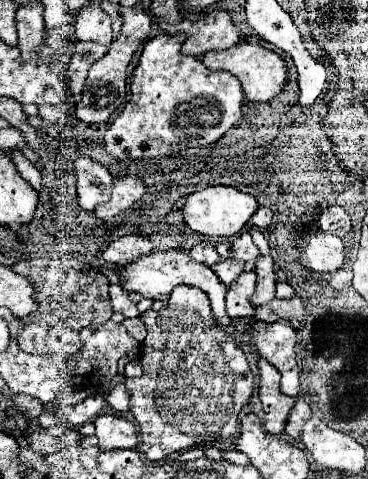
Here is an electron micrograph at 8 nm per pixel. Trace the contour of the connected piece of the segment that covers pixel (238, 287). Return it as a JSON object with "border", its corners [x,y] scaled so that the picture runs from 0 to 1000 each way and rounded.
{"border":[[[658,568],[614,610],[614,656],[625,664],[663,664],[690,660],[690,639],[679,635],[679,618],[690,610],[696,576],[690,568]]]}

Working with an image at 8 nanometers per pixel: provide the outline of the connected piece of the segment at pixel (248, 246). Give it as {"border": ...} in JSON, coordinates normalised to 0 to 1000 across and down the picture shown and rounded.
{"border":[[[663,484],[630,501],[603,501],[587,509],[587,522],[603,539],[647,539],[647,543],[663,543],[668,555],[663,564],[690,564],[690,547],[696,539],[707,534],[696,509],[685,505],[679,489]]]}

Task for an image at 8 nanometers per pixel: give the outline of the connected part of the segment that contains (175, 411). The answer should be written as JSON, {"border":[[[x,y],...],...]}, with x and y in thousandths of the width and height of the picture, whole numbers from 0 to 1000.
{"border":[[[484,597],[457,626],[418,630],[386,664],[402,689],[375,739],[386,785],[342,793],[342,810],[359,827],[353,860],[380,889],[380,935],[391,952],[402,960],[440,960],[500,935],[560,931],[592,914],[636,914],[652,856],[674,839],[690,810],[690,785],[663,731],[625,697],[603,693],[598,672],[576,656],[565,618],[527,597]]]}

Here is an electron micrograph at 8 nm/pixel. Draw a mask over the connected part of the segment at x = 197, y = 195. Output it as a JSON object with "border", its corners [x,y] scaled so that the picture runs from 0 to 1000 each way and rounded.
{"border":[[[571,388],[554,397],[522,401],[511,409],[511,418],[495,430],[495,451],[516,480],[571,497],[614,497],[614,493],[647,489],[658,472],[679,459],[679,451],[696,443],[696,434],[701,434],[701,422],[685,405],[647,401],[630,388]]]}

